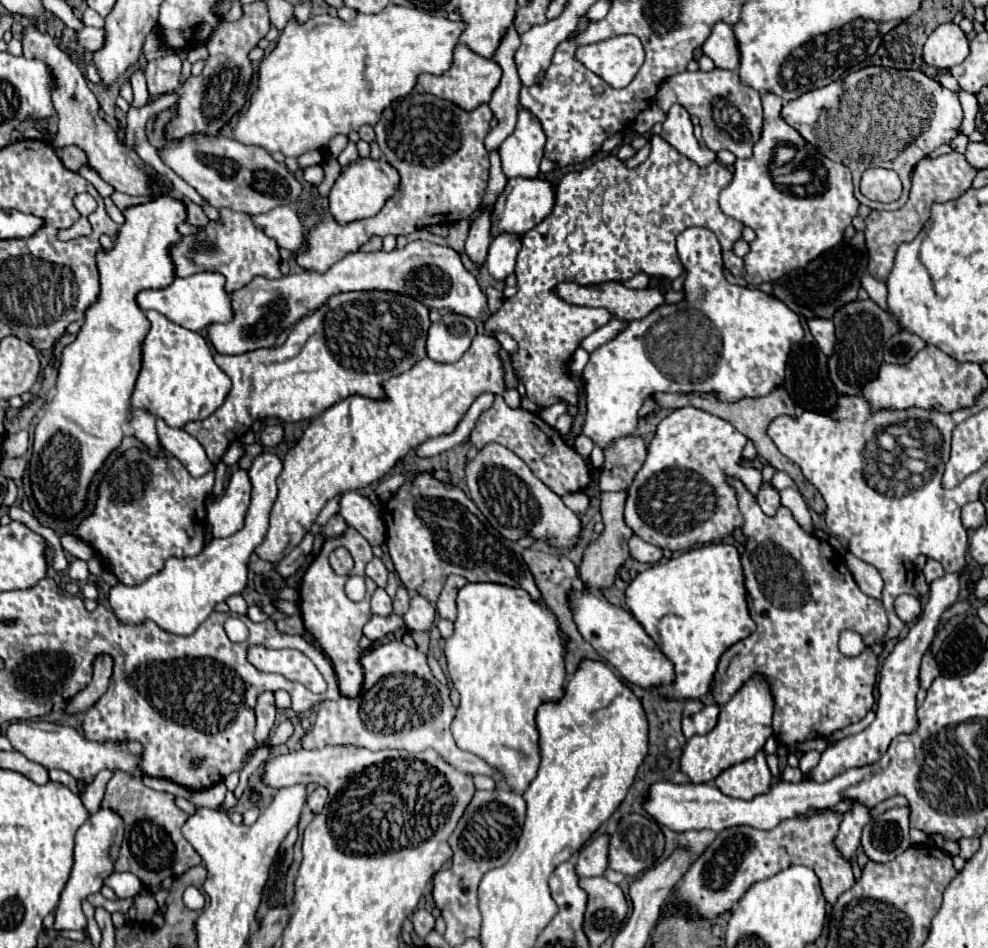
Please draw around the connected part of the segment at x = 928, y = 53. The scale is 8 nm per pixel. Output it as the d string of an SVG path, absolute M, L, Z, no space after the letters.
M957 23L939 25L927 39L923 49L923 59L937 67L939 71L947 71L969 55L969 43L965 33Z

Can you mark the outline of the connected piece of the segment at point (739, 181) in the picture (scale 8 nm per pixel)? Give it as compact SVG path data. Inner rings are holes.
M761 95L761 103L763 103L763 129L761 129L761 139L753 145L753 155L749 159L737 159L735 161L735 171L733 171L733 181L721 191L721 199L719 199L719 205L723 209L725 215L729 217L735 217L739 221L743 221L745 225L749 225L755 233L757 233L757 239L751 243L751 251L749 255L743 257L745 261L745 269L747 269L747 275L745 275L745 281L749 285L761 285L761 283L767 283L767 281L777 281L781 275L787 275L789 271L795 271L795 269L801 269L805 267L809 261L817 259L817 255L825 253L829 247L835 247L841 239L843 239L843 231L851 225L851 219L857 215L857 209L859 209L859 203L853 195L853 183L851 183L851 175L849 175L849 169L843 165L843 163L835 163L831 159L825 159L823 155L819 155L815 151L815 147L811 147L809 143L805 143L805 139L791 127L787 125L783 119L781 119L781 107L783 107L783 99L779 95ZM779 145L795 145L795 147L803 147L809 151L811 157L819 159L827 171L827 179L825 179L825 185L823 185L823 193L821 195L805 195L805 197L799 197L799 195L793 195L793 193L785 193L781 191L773 179L771 179L771 173L769 173L769 163L773 159L773 151L775 147Z

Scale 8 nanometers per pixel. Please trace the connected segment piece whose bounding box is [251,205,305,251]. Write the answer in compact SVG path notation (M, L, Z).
M275 207L273 211L267 211L263 215L255 215L251 217L255 227L259 223L261 231L265 231L265 235L269 235L271 239L277 241L279 247L289 249L289 251L297 251L303 247L303 227L299 223L297 213L291 207Z

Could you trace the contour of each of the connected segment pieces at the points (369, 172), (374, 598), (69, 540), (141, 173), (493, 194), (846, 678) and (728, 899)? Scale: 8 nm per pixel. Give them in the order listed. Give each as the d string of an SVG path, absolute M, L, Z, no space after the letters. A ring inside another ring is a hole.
M357 159L343 167L341 175L337 177L335 185L329 191L329 213L339 221L339 223L349 223L365 217L377 215L381 207L397 193L397 183L401 177L397 175L397 169L385 159Z
M377 589L371 595L371 611L375 615L389 615L389 613L393 613L393 605L391 605L391 599L385 593L385 589Z
M67 533L61 535L61 545L63 545L63 549L65 549L69 555L73 555L73 557L77 557L77 559L89 561L89 559L93 557L91 547L85 545L81 539L77 539L75 535L67 535Z
M31 25L23 31L23 57L41 59L53 71L53 77L55 77L55 83L57 83L57 87L53 91L53 103L55 103L57 117L59 117L59 129L57 129L57 135L51 141L55 147L59 147L59 149L67 147L67 145L81 147L87 155L87 163L115 191L121 191L121 193L127 193L127 195L151 195L153 193L151 191L151 175L159 177L165 185L171 187L171 183L167 179L163 179L153 167L143 163L139 159L139 155L131 147L127 147L119 139L117 131L99 115L99 103L97 103L95 95L89 91L83 73L71 61L71 57L53 43L53 39L43 29Z
M491 153L489 159L491 159L491 177L489 177L487 195L483 197L483 203L481 203L481 205L491 205L491 203L497 199L497 195L503 191L505 183L507 183L507 177L505 177L503 171L501 171L499 155L497 155L497 153Z
M731 481L731 485L737 489L737 499L739 499L739 509L741 509L741 513L743 513L743 519L745 519L745 523L743 523L743 533L745 533L745 537L747 537L747 543L745 543L745 553L743 553L743 557L741 557L741 561L743 561L743 571L745 571L745 587L747 587L747 603L749 603L749 613L751 618L757 624L757 629L749 635L749 637L743 639L743 641L739 641L739 643L735 643L733 647L729 647L723 655L721 655L721 659L719 659L719 665L717 665L717 675L715 675L715 681L717 681L717 685L713 687L715 691L711 691L713 693L713 699L719 703L719 705L725 705L743 685L745 685L745 681L747 679L751 679L755 673L757 675L763 675L767 681L769 681L769 687L771 687L771 695L773 695L773 699L775 699L775 713L773 713L773 731L775 731L775 739L779 741L779 745L783 745L783 747L787 747L789 749L789 753L795 753L797 755L797 759L801 759L801 751L797 751L795 749L795 745L799 745L799 743L805 743L805 741L809 741L809 739L817 739L817 737L829 737L831 733L835 733L835 731L839 731L839 729L843 729L843 727L847 727L847 725L851 725L851 723L857 723L857 721L861 721L863 717L865 717L865 713L873 707L873 703L875 703L875 697L873 697L873 687L875 687L875 679L877 679L877 665L879 665L879 657L875 655L875 651L871 649L871 645L875 645L875 643L881 643L883 639L885 639L885 633L887 633L887 629L889 629L889 621L887 621L887 613L885 613L885 607L883 607L883 603L879 601L879 599L873 599L873 597L867 597L861 589L859 589L859 585L857 585L857 581L855 581L855 577L853 577L853 573L849 571L849 567L847 567L847 563L845 563L845 559L843 559L843 555L837 551L837 549L833 549L827 541L823 543L823 541L819 541L815 535L811 535L811 533L807 533L797 521L795 521L795 517L791 515L791 511L787 509L787 507L779 507L779 511L777 511L777 515L775 517L767 517L763 511L761 511L761 507L757 505L757 501L753 499L753 495L739 483L739 481ZM845 629L851 629L851 631L855 631L855 633L859 633L861 637L863 637L863 643L865 643L865 649L863 649L863 653L861 655L857 655L857 657L845 657L841 651L839 651L839 645L837 645L837 641L839 641L839 635L841 635L841 631L845 631Z
M825 809L807 819L791 819L787 823L779 823L771 831L761 831L755 827L729 827L729 831L721 831L673 889L667 913L687 915L693 921L713 921L719 915L731 911L755 881L773 877L791 865L811 867L819 877L825 901L833 905L837 897L855 883L851 863L841 859L841 851L833 847L841 819L841 813Z

